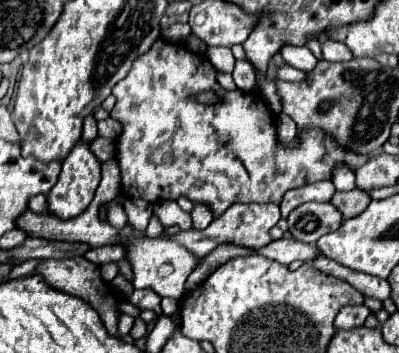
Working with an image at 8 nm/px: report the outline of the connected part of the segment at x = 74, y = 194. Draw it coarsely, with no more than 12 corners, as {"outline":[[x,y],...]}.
{"outline":[[76,143],[46,195],[48,213],[78,217],[100,183],[100,161]]}

